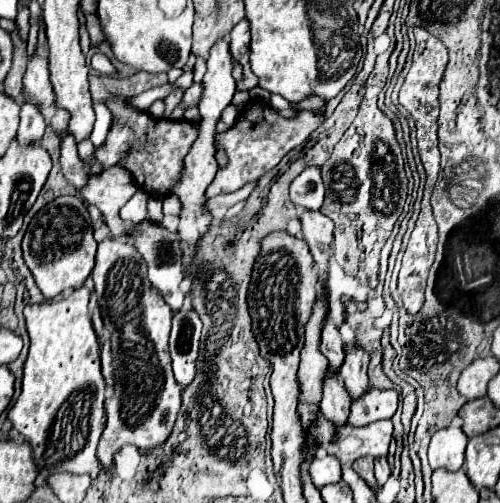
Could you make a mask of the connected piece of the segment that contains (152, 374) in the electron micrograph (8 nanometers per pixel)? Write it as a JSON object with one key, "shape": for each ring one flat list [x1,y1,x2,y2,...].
{"shape":[[102,240,98,244,92,280,104,328,110,332,114,364,114,394,104,402,108,424,98,444,100,466,108,468,124,444,146,450,162,444,170,436,180,410,182,390,174,380,168,354,172,310,150,284,146,264,136,248,126,240]]}

